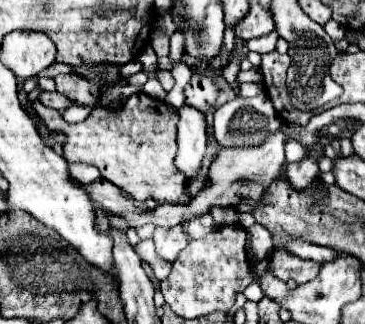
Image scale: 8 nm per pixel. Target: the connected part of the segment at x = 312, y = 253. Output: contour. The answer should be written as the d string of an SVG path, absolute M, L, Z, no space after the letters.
M294 239L294 241L290 241L286 247L288 247L290 253L300 255L300 257L304 257L304 259L318 261L318 263L326 263L326 261L332 261L332 257L342 255L342 253L338 253L338 251L332 249L332 247L314 245L314 243L308 243L308 241L302 241L302 239Z

